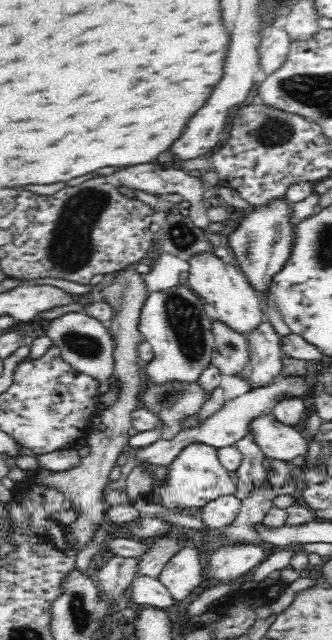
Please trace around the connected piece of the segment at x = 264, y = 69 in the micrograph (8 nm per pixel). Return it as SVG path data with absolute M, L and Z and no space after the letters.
M267 28L263 30L259 48L260 79L267 78L276 72L289 54L289 35L283 28Z

